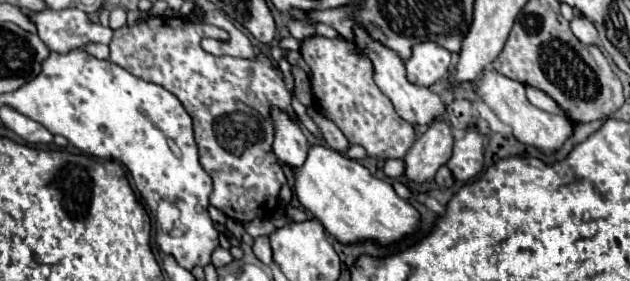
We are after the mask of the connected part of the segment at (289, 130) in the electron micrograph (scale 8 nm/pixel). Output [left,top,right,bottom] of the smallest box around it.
[272,109,308,169]

